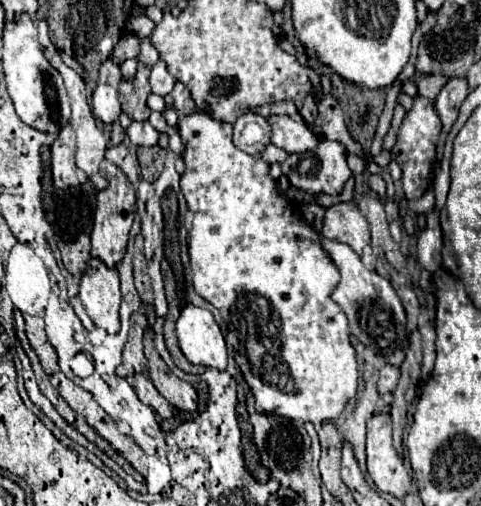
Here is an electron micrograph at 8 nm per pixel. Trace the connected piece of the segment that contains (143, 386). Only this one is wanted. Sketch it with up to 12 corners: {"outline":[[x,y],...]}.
{"outline":[[135,375],[141,403],[161,419],[173,415],[171,403],[153,387],[147,375]]}

